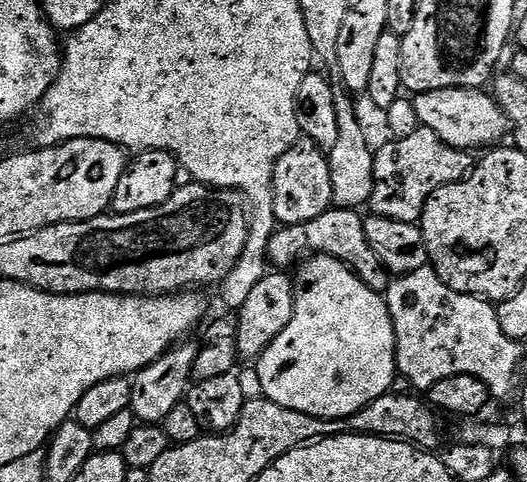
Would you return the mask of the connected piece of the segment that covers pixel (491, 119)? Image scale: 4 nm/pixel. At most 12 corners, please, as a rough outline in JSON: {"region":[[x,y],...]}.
{"region":[[487,90],[422,91],[421,127],[461,149],[491,148],[510,131]]}

